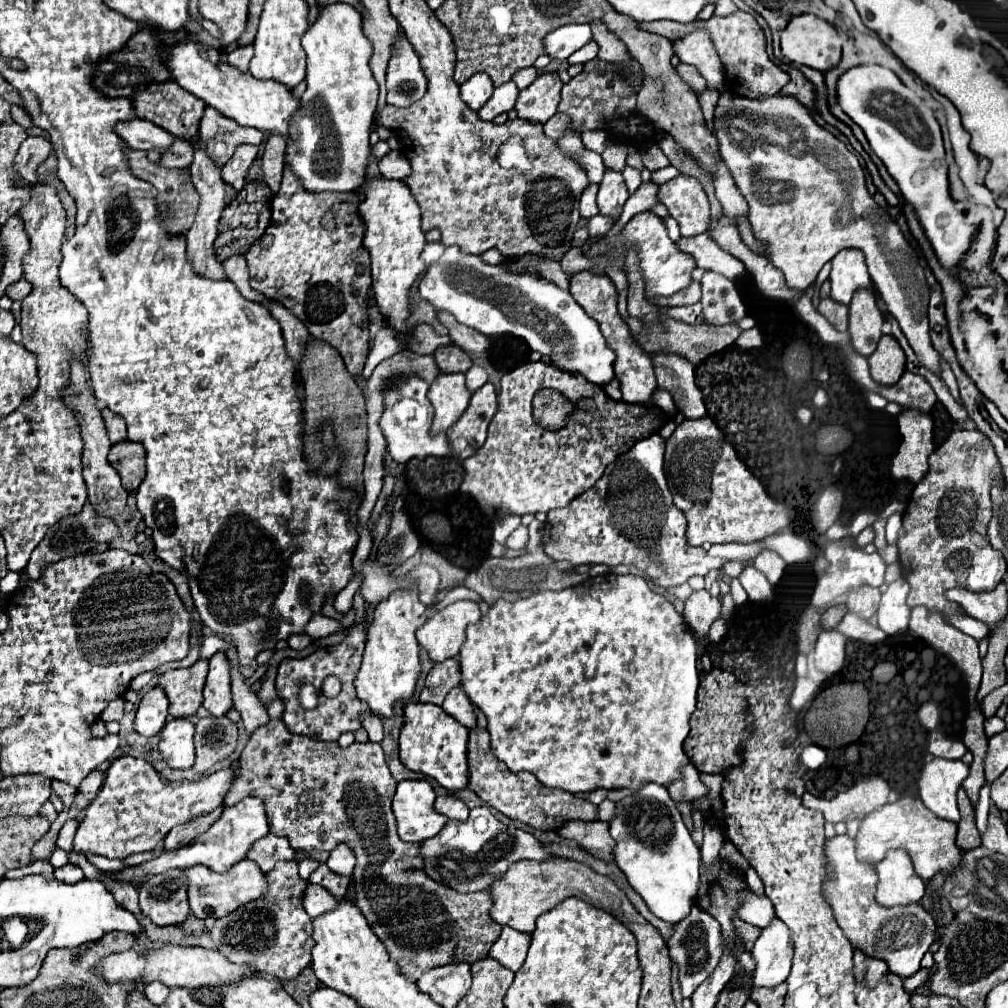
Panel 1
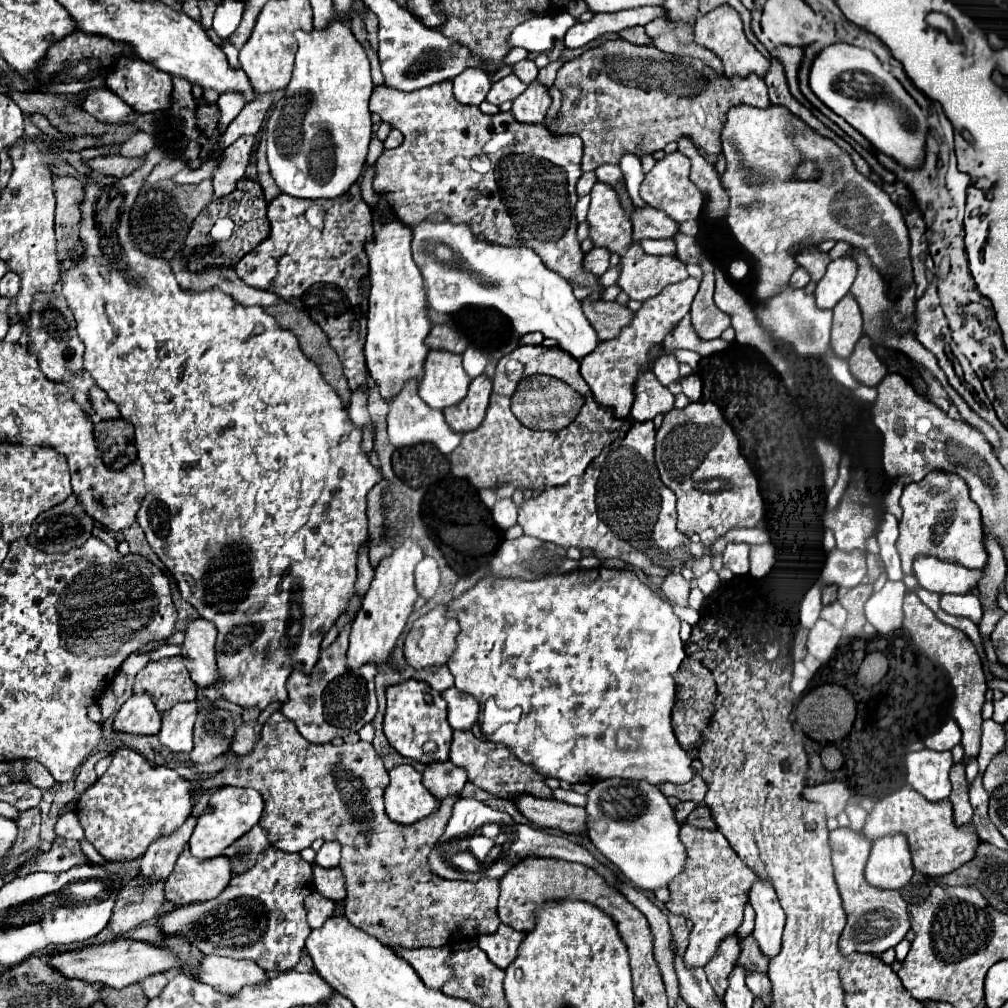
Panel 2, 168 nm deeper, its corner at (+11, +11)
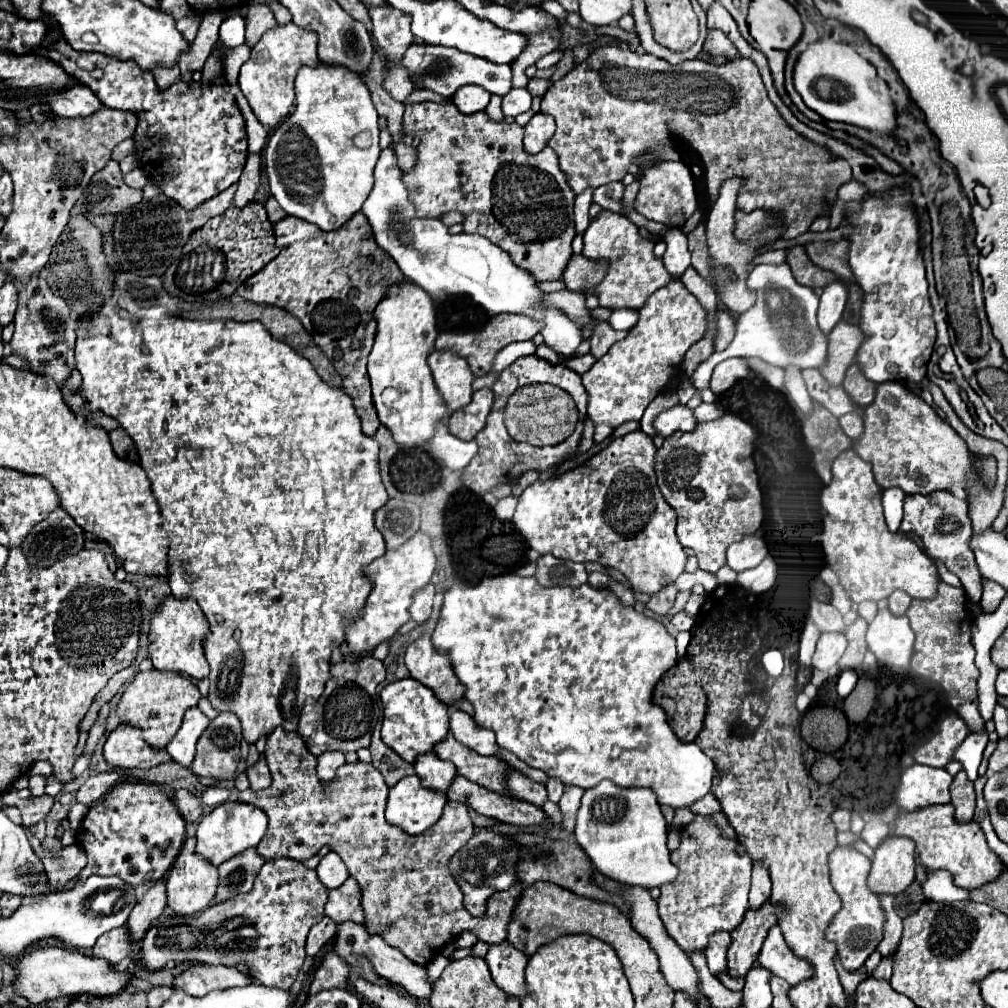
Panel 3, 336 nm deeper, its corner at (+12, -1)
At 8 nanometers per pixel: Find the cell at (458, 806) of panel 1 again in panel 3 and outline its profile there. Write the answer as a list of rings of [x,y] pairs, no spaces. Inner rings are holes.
[[[421,754],[421,758],[417,758],[417,762],[413,762],[417,776],[421,778],[421,782],[427,788],[433,790],[441,790],[447,792],[453,776],[457,774],[455,766],[451,762],[445,762],[441,758],[437,758],[435,754]]]

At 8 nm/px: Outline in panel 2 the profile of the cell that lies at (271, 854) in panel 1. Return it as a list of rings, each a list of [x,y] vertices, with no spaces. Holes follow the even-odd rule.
[[[254,826],[250,834],[244,834],[242,838],[238,838],[238,842],[234,842],[234,846],[228,846],[224,850],[224,856],[232,860],[234,874],[242,874],[254,866],[256,856],[268,846],[270,846],[270,840],[266,830],[262,830],[262,826]]]

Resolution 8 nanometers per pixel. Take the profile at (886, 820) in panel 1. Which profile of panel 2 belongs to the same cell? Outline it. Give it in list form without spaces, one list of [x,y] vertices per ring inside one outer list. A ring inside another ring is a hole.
[[[908,784],[896,792],[882,796],[880,800],[876,800],[874,808],[866,816],[862,834],[870,842],[874,842],[882,836],[890,836],[890,834],[904,834],[910,844],[914,868],[926,876],[950,874],[964,862],[972,860],[974,850],[980,842],[974,832],[974,826],[964,826],[964,828],[954,826],[950,800],[930,802],[922,794],[918,794],[914,788],[910,788]]]

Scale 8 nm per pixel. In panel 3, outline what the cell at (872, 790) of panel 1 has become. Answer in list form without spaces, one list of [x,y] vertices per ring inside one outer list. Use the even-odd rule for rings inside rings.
[[[843,808],[835,810],[835,812],[833,812],[833,816],[831,816],[831,820],[835,822],[835,826],[837,826],[837,830],[839,830],[839,832],[849,830],[849,818],[851,818],[851,812],[849,812],[849,810],[843,810]]]

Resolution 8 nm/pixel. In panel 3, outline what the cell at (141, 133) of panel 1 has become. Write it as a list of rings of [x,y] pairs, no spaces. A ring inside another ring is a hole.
[[[73,86],[61,94],[49,96],[49,106],[57,116],[77,118],[77,116],[91,116],[101,108],[99,98],[87,86]]]

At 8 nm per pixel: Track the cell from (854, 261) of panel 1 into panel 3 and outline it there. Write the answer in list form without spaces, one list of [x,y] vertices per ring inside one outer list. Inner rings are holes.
[[[833,282],[823,290],[821,304],[817,310],[817,322],[819,322],[819,328],[823,330],[825,336],[841,320],[843,310],[845,310],[845,302],[847,302],[847,288],[843,282]]]

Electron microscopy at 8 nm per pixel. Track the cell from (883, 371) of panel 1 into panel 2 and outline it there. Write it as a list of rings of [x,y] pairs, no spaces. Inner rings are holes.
[[[866,334],[858,340],[852,356],[848,358],[848,364],[850,364],[850,372],[864,386],[878,386],[888,372],[886,366],[882,364],[882,360],[876,356],[870,336],[866,336]]]

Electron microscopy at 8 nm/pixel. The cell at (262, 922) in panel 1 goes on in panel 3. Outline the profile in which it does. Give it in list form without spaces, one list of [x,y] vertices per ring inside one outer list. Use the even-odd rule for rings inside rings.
[[[269,860],[263,864],[255,886],[247,894],[237,894],[235,898],[205,908],[197,916],[173,916],[167,920],[161,920],[159,924],[153,924],[145,938],[141,940],[141,964],[145,970],[161,970],[169,960],[177,962],[201,962],[201,964],[223,964],[233,966],[241,970],[243,974],[249,974],[263,986],[273,986],[281,990],[289,990],[295,982],[303,960],[305,960],[305,938],[315,926],[321,916],[325,916],[323,906],[327,902],[329,890],[321,886],[315,870],[305,868],[299,860]]]

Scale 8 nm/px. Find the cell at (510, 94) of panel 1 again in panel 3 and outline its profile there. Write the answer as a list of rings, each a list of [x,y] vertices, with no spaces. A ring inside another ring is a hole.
[[[515,88],[503,98],[503,114],[505,116],[517,116],[521,112],[531,110],[531,94],[525,88]]]

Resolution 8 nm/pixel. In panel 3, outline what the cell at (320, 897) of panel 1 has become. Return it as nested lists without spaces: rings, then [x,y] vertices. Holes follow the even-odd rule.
[[[323,918],[317,926],[311,928],[309,936],[307,936],[307,956],[315,956],[335,934],[335,922],[331,918]]]

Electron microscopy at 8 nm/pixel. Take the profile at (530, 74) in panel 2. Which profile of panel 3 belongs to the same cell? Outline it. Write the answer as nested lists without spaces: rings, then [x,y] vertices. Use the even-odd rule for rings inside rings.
[[[531,78],[527,84],[527,90],[533,96],[543,96],[547,92],[547,88],[551,86],[551,80],[541,80],[541,78]]]

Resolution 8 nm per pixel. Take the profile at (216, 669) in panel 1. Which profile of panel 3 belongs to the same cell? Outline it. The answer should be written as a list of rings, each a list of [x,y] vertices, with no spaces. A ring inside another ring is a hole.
[[[165,598],[153,612],[151,630],[147,636],[149,660],[155,670],[175,670],[183,672],[195,680],[201,680],[209,674],[209,664],[203,654],[203,640],[209,634],[209,626],[205,622],[205,614],[201,612],[195,600],[183,598]]]

